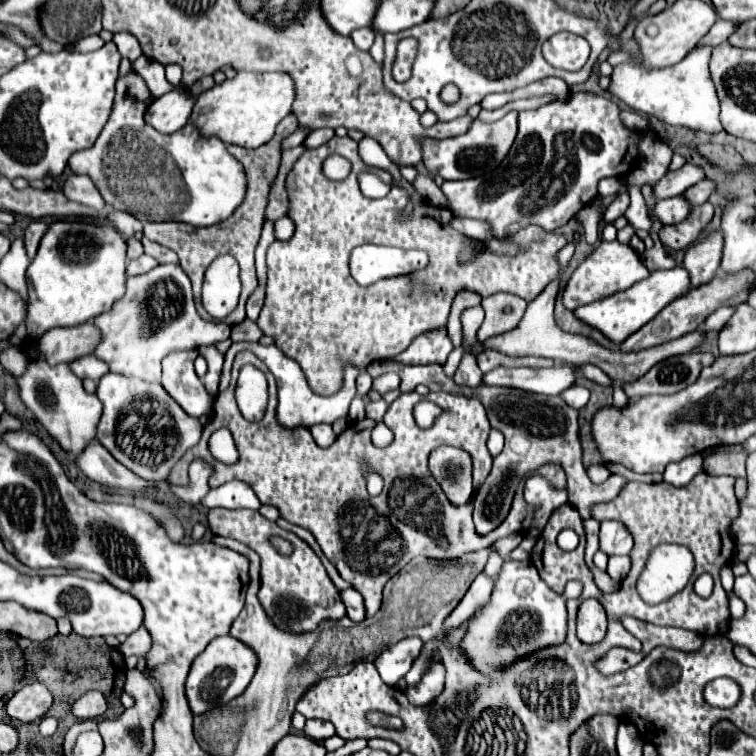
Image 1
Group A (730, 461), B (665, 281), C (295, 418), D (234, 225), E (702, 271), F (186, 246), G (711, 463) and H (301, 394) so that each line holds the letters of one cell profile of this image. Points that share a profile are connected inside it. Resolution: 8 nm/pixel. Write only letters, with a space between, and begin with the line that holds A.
A G
B
C H
D F
E

